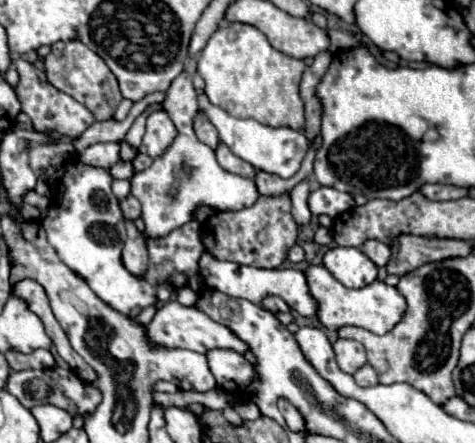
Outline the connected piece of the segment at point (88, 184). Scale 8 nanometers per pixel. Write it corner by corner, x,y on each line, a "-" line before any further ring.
77,158
65,162
65,166
67,174
57,182
53,204
49,204
43,228
59,258
79,274
103,302
127,316
137,316
151,304
169,302
191,276
199,274
199,258
205,248
201,242
201,224
197,220
175,228
163,238
147,238
149,268
143,276
131,274
121,260
127,234
117,198
111,192
113,178
109,178
109,170
85,166

